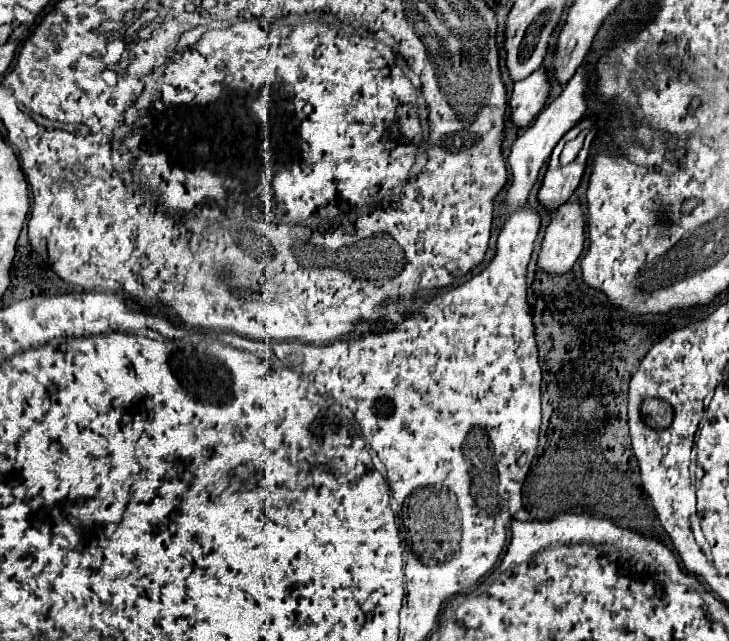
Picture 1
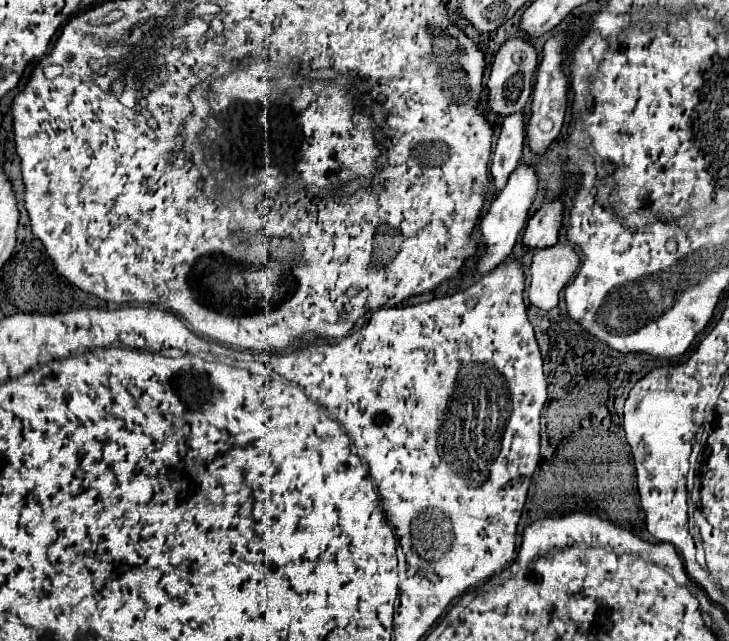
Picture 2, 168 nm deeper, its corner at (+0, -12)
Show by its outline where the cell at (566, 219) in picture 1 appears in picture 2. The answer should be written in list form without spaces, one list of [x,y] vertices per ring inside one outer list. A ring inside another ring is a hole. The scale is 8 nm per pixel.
[[[564,241],[538,249],[530,267],[530,303],[548,311],[558,305],[560,291],[566,287],[570,277],[580,265],[578,253]]]

